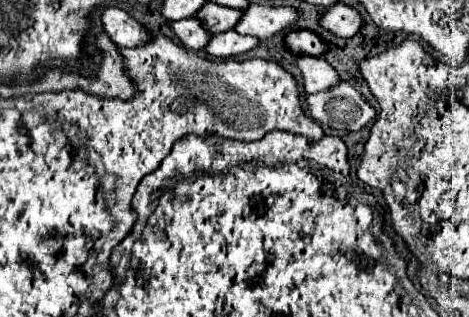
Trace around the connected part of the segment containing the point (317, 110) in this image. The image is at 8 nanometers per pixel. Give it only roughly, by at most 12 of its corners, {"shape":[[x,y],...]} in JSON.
{"shape":[[350,82],[308,96],[318,124],[360,130],[376,110]]}

